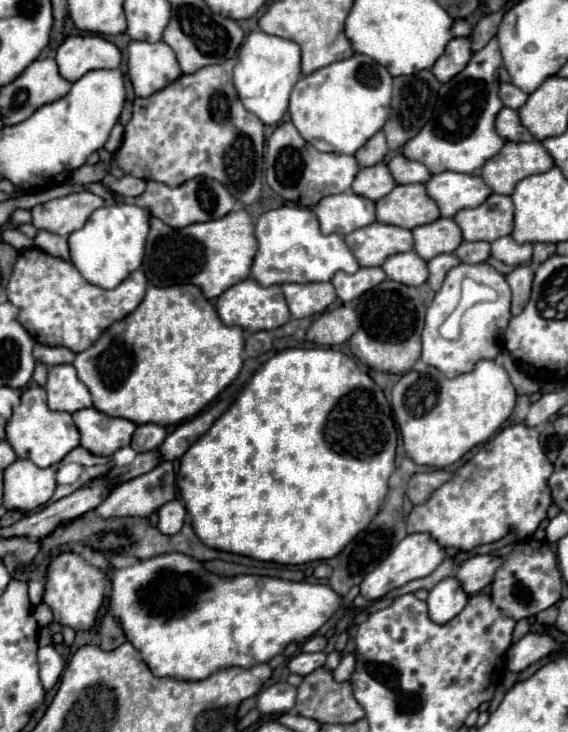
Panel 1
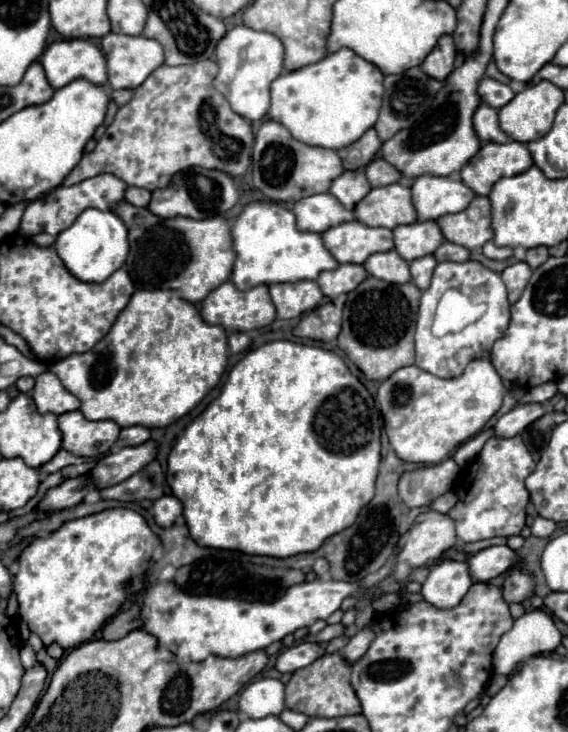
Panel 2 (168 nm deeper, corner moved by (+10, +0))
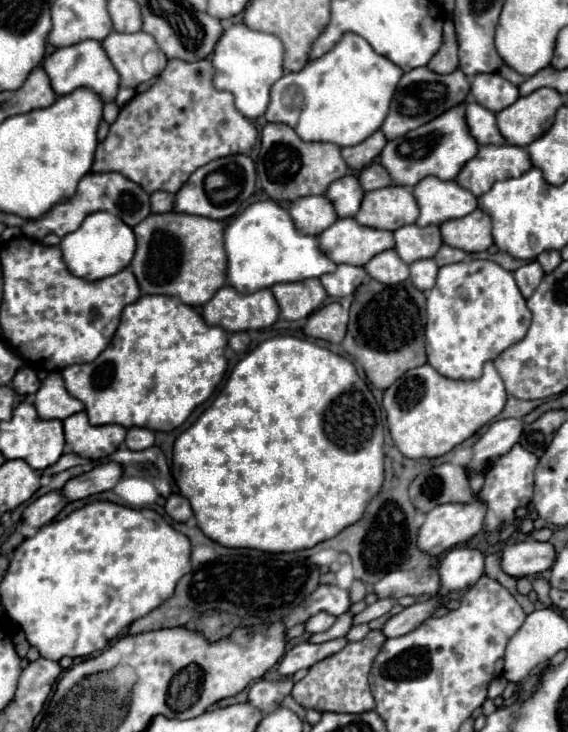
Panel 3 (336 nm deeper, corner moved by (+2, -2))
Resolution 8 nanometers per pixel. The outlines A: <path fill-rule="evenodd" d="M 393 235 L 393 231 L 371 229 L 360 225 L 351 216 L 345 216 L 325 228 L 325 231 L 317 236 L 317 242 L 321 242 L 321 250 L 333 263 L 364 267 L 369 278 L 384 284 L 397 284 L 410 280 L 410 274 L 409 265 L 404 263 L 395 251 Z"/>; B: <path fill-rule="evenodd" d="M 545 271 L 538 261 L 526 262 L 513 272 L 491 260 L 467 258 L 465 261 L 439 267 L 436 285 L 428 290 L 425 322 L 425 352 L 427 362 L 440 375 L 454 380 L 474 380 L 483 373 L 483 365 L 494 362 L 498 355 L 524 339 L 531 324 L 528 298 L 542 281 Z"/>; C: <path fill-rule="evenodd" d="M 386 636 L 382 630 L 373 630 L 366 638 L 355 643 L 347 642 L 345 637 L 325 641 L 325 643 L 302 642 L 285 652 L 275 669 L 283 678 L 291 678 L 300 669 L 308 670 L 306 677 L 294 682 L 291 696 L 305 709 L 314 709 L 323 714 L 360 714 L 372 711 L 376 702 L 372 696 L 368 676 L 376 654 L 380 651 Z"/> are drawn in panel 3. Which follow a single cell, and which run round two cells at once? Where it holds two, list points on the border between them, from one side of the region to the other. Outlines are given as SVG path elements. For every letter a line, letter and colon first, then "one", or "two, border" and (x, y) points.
A: two, border (394, 249), (390, 248), (378, 252), (362, 266)
B: two, border (513, 271), (515, 285), (519, 292), (527, 299)
C: two, border (347, 642), (340, 650), (326, 658), (322, 658), (307, 669)

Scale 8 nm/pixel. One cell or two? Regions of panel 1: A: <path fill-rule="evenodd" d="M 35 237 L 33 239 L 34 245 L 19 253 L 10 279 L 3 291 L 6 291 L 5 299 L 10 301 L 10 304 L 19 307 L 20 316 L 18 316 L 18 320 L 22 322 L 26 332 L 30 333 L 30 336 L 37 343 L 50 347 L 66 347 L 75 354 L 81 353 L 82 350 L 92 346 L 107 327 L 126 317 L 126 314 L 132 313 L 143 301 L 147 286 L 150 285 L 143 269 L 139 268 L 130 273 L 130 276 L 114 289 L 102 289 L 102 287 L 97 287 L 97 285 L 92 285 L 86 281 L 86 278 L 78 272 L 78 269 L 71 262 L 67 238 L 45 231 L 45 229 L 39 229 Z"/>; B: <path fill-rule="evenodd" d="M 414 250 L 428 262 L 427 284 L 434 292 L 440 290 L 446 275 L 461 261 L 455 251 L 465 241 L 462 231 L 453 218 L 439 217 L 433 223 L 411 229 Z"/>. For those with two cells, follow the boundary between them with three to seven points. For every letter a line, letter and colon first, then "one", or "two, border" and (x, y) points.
A: two, border (32, 246), (39, 248), (48, 255), (70, 261)
B: two, border (454, 253), (438, 254), (427, 261)

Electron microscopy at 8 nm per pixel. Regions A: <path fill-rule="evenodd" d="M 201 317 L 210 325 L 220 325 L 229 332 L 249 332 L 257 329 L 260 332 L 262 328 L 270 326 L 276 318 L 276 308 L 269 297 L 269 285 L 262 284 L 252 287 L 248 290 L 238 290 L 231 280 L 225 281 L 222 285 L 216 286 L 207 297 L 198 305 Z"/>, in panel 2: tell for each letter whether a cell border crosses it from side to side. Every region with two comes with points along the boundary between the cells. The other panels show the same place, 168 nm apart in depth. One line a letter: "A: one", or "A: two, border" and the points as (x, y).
A: one

